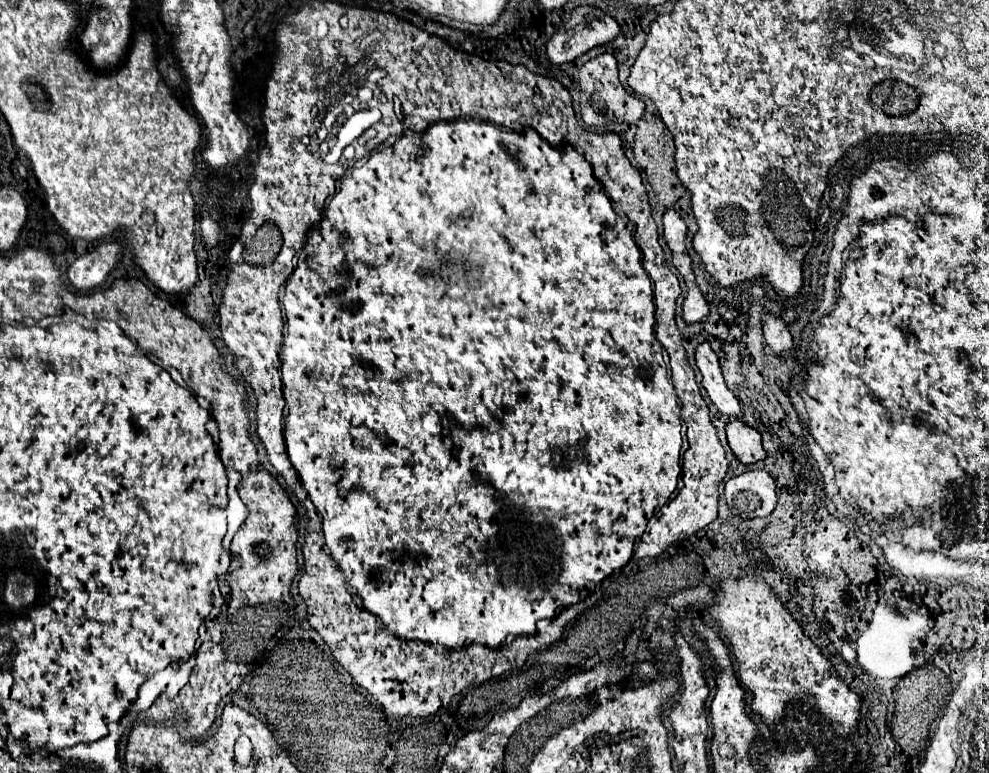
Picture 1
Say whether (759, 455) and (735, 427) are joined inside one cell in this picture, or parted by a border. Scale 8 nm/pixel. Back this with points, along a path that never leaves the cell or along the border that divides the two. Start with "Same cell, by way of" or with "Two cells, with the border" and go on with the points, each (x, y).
Same cell, by way of (744, 439)

